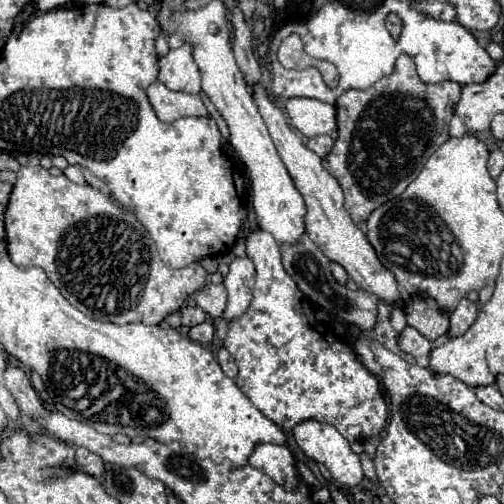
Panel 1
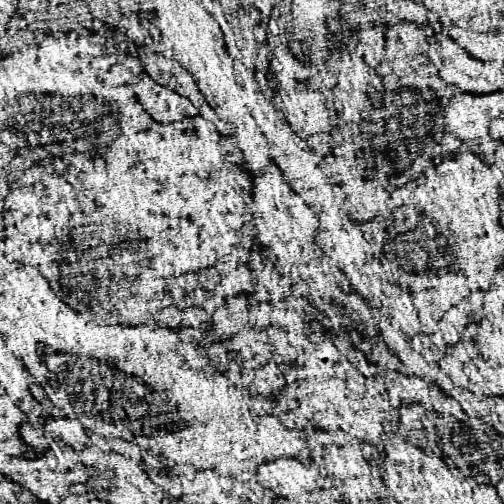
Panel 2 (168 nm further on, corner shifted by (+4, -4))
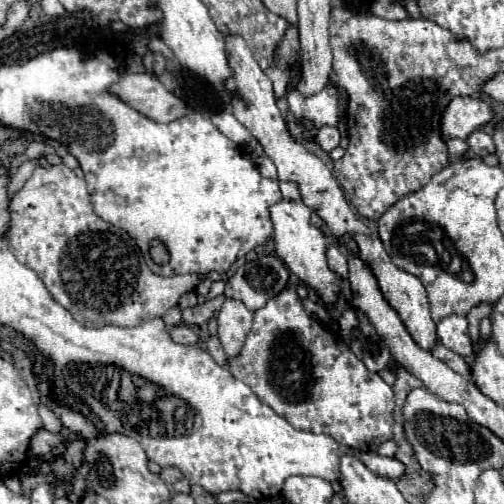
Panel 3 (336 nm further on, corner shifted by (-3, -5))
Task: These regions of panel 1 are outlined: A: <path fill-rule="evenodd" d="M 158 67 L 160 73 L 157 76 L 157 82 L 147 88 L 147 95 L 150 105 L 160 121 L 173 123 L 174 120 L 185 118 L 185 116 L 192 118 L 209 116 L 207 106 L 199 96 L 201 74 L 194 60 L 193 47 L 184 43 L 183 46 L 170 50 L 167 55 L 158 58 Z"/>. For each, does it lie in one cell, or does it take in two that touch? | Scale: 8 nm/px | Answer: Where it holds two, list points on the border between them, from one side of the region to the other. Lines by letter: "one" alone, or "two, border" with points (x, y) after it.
A: two, border (157, 81), (173, 90), (198, 94)

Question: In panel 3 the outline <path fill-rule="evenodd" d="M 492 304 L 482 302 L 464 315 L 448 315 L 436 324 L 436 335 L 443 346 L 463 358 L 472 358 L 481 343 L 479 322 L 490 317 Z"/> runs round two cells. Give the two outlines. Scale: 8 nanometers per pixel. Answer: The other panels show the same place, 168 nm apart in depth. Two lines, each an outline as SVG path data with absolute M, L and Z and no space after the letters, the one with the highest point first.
M482 302L471 308L471 311L466 315L468 321L468 330L472 338L472 343L477 348L481 343L479 322L483 320L484 317L490 317L492 313L492 304Z
M448 315L436 324L436 335L443 346L463 358L472 358L476 347L468 330L468 321L464 315Z

